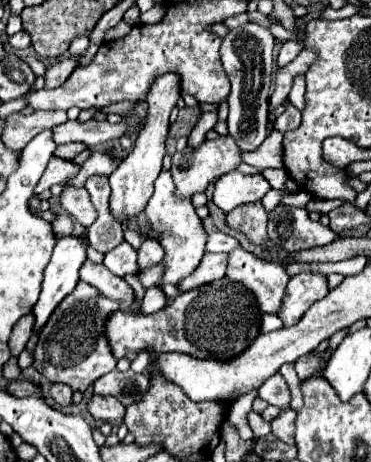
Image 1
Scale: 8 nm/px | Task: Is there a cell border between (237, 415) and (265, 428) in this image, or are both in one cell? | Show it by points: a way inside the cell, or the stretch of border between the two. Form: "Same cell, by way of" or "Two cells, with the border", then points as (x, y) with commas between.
Two cells, with the border (252, 411), (248, 415), (248, 423), (252, 428), (253, 437)

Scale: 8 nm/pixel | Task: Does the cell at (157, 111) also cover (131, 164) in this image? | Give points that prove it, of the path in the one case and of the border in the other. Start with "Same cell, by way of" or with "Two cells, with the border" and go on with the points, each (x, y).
Same cell, by way of (153, 143)

